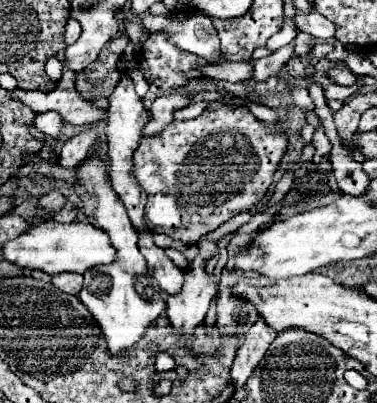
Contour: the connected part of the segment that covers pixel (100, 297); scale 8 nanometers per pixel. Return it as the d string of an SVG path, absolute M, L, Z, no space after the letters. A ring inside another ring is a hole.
M93 155L83 161L83 165L77 169L77 175L81 181L81 187L77 187L77 195L85 203L83 213L87 215L89 223L99 225L101 229L105 229L105 233L109 233L117 249L117 261L113 261L113 265L97 265L97 269L89 269L83 275L85 283L79 293L79 299L89 309L97 327L101 329L107 341L109 355L119 357L147 333L147 329L167 309L167 305L165 305L161 287L147 271L147 263L139 253L137 231L131 225L117 193L109 185L105 163ZM135 289L139 289L139 293Z

